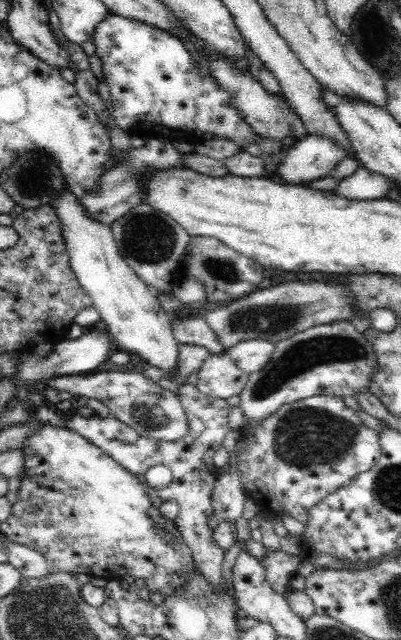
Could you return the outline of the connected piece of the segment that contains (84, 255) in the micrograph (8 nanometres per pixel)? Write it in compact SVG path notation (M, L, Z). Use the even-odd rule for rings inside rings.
M72 190L59 193L52 207L55 209L56 216L59 217L61 236L67 249L70 267L75 273L75 279L79 281L83 291L91 298L93 307L99 311L101 321L103 320L107 325L109 333L117 341L118 348L137 358L144 359L148 366L161 369L166 377L172 375L177 369L180 347L172 334L172 317L161 308L156 293L145 282L142 282L135 271L123 260L117 250L117 243L114 241L110 225L99 223L89 217L87 211L83 209L79 197Z

